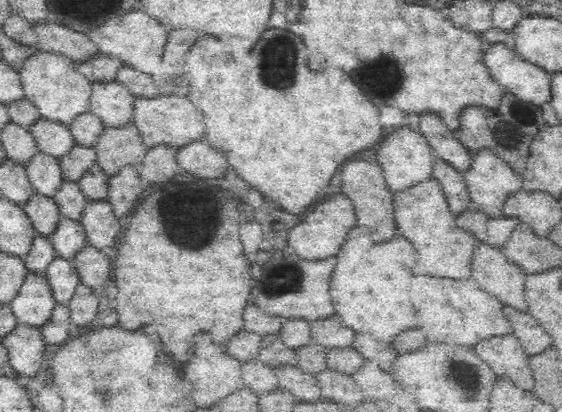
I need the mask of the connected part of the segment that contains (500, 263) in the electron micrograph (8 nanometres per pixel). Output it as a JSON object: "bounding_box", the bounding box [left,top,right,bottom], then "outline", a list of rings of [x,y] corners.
{"bounding_box":[472,242,525,311],"outline":[[[483,242],[475,244],[472,254],[472,276],[478,286],[490,294],[494,294],[500,302],[525,311],[524,272],[506,258],[499,247]]]}

